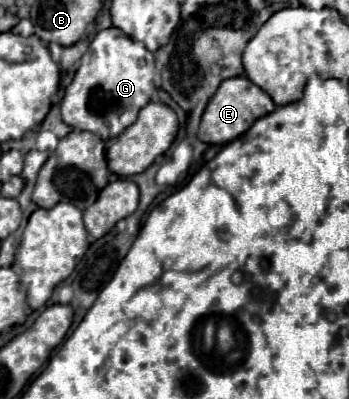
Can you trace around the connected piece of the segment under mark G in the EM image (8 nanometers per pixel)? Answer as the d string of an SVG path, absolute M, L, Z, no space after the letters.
M116 29L100 31L90 43L88 51L82 55L72 83L66 87L62 99L64 123L82 131L90 131L104 141L118 137L136 121L138 111L156 91L154 73L154 53L150 53L142 43L126 35L118 35Z

